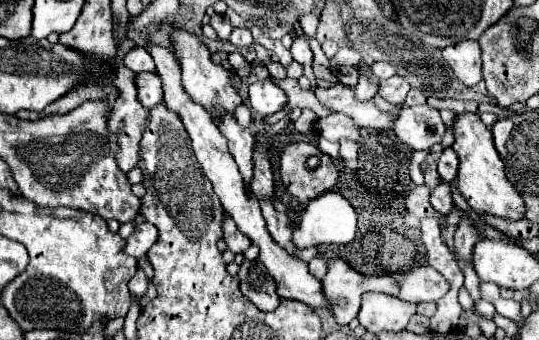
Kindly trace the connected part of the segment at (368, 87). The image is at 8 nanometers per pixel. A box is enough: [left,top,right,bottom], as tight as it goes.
[354,60,378,100]

